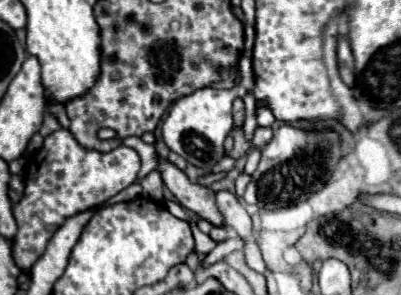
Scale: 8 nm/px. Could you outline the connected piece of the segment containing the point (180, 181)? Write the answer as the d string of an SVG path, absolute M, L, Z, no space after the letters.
M158 158L156 168L166 182L166 188L174 194L174 198L200 218L206 218L214 226L222 226L222 214L216 208L214 192L198 182L192 182L180 168L176 168L170 160Z

